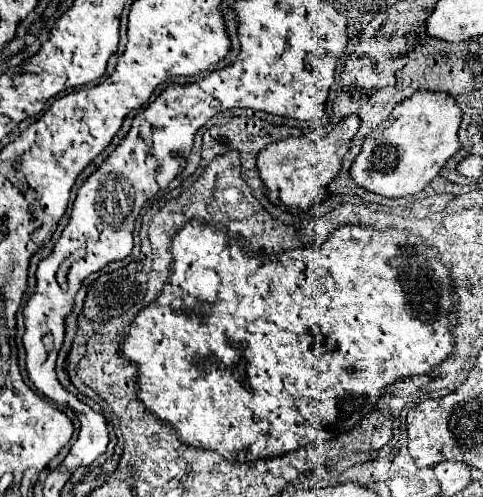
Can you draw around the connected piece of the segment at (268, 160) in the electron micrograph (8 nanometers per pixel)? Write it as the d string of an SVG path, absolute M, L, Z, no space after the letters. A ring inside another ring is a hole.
M347 116L321 138L307 134L269 144L269 148L259 152L257 156L257 170L265 184L265 196L275 204L283 204L291 214L301 214L322 202L323 192L327 184L337 176L341 160L347 154L351 138L355 136L359 124L361 122L357 116Z

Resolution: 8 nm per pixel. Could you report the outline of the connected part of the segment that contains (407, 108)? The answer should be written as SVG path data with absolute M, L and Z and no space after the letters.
M419 90L393 108L389 120L385 122L385 144L375 136L365 138L349 174L359 186L385 198L417 194L439 174L445 162L459 152L459 124L461 110L449 94Z

